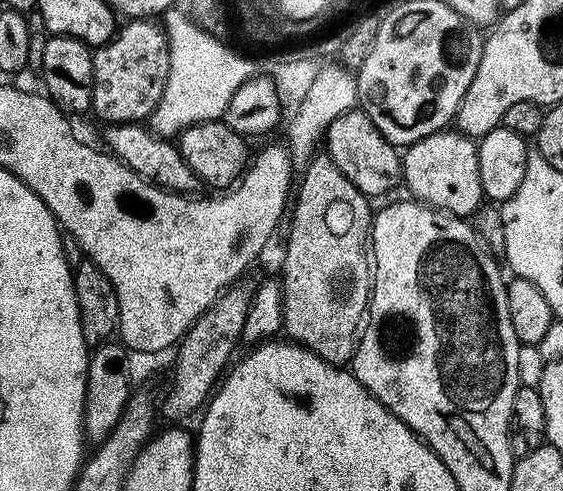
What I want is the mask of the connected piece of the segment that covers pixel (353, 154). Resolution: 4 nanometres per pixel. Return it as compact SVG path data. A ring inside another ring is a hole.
M354 108L337 116L327 126L323 144L331 163L363 194L387 194L395 185L403 182L403 160L400 151L389 140L385 140L385 136L381 136L381 132L377 131L361 108Z

